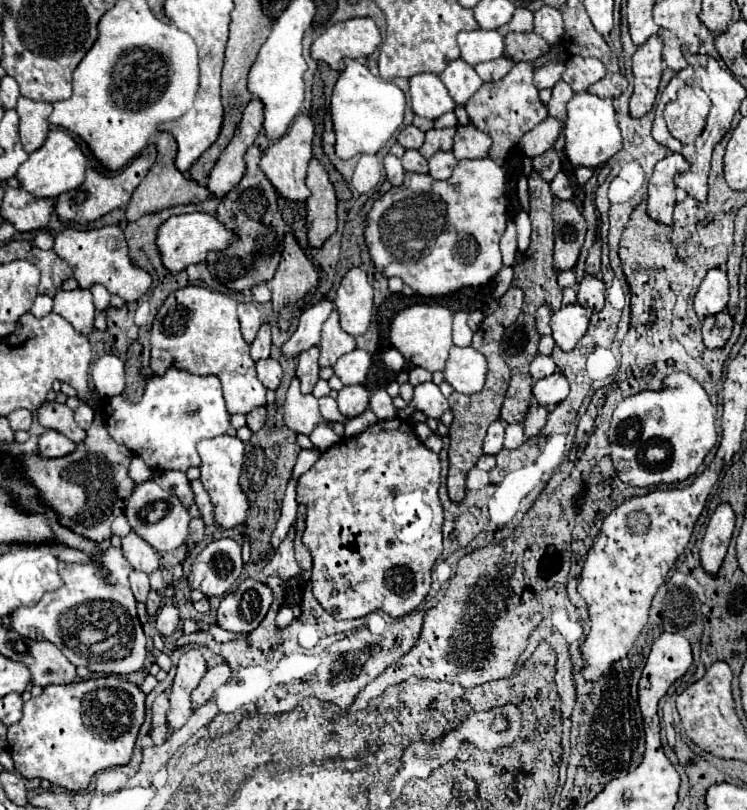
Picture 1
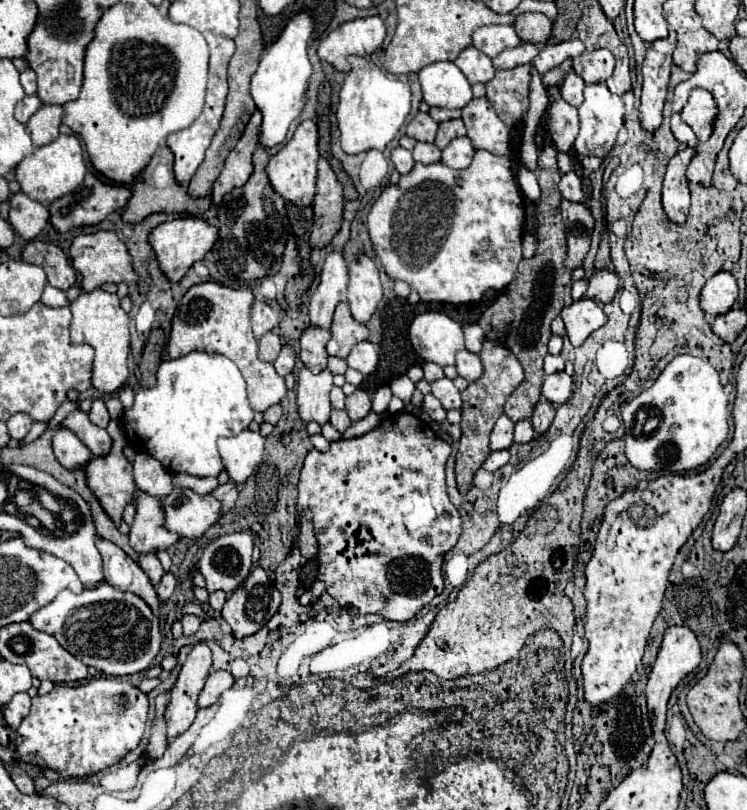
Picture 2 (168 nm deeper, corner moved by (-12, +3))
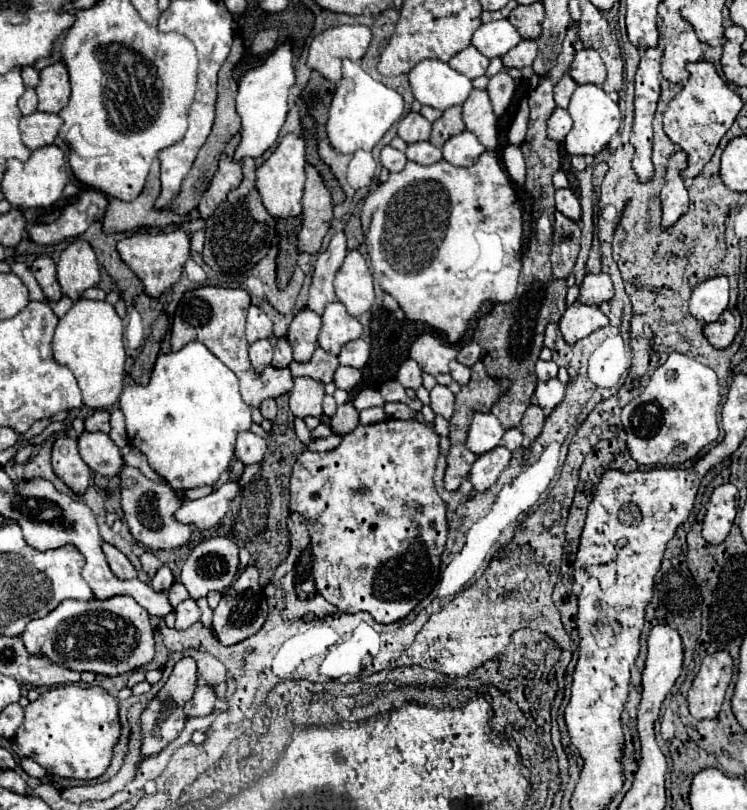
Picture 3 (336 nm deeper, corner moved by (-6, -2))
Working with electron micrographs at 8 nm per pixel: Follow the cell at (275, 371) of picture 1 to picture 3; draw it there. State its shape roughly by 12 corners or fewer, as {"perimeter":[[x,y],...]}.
{"perimeter":[[284,338],[274,348],[272,366],[288,368],[292,348]]}

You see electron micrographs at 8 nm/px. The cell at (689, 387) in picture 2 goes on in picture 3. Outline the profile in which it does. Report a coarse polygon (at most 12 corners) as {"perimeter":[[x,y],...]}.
{"perimeter":[[670,354],[622,408],[630,458],[674,466],[716,444],[718,378]]}

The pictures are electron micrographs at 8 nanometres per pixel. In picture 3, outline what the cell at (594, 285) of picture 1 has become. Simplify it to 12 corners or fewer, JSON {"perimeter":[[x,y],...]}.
{"perimeter":[[586,274],[580,284],[582,304],[612,300],[608,274]]}

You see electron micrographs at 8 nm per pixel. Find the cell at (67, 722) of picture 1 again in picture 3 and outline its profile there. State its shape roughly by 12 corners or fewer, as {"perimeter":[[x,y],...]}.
{"perimeter":[[56,686],[12,738],[52,776],[92,780],[120,740],[118,700]]}

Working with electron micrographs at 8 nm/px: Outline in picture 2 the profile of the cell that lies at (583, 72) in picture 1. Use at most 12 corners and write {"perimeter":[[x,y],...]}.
{"perimeter":[[608,49],[574,57],[574,71],[586,83],[602,83],[614,71]]}

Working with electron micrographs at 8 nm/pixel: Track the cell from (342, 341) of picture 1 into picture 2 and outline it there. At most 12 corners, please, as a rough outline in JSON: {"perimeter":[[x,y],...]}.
{"perimeter":[[346,303],[334,311],[328,355],[346,359],[350,349],[368,339]]}

